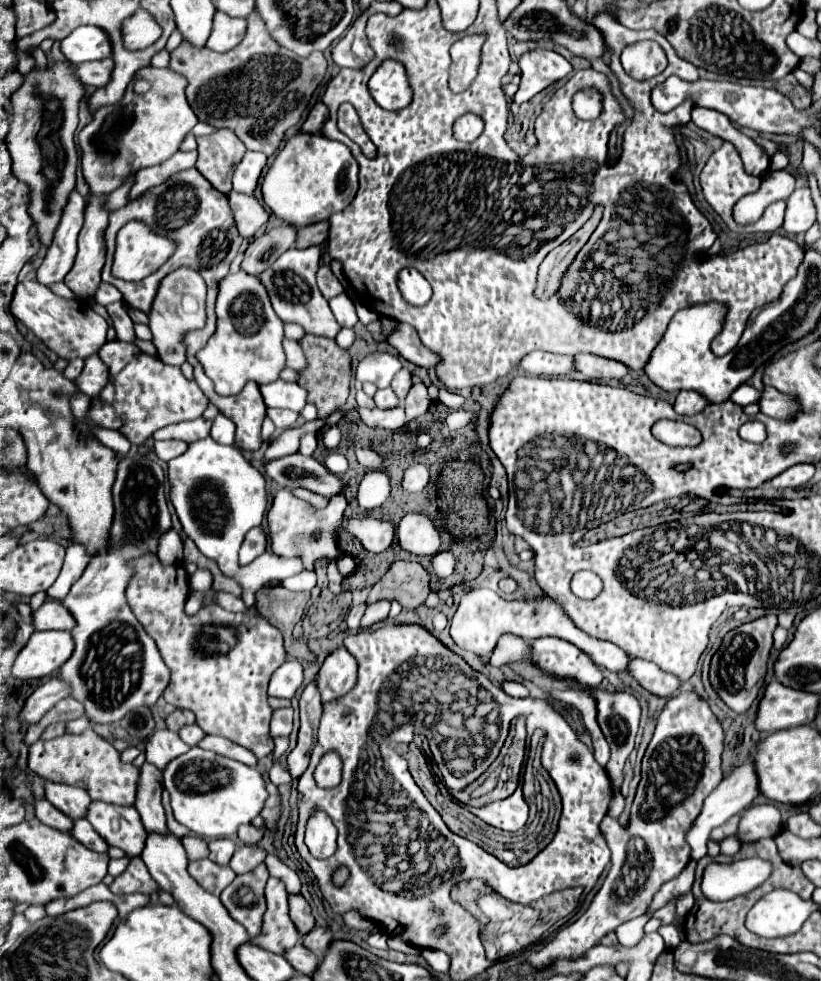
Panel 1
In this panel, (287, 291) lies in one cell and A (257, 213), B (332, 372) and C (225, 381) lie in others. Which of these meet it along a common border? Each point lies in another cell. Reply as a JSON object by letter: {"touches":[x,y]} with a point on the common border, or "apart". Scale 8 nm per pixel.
{"A":"apart","B":{"touches":[319,335]},"C":{"touches":[268,299]}}

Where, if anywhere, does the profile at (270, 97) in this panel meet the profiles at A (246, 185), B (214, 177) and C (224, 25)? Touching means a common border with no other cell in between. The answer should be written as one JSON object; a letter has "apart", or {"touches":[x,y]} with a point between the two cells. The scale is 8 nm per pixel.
{"A":{"touches":[258,151]},"B":{"touches":[235,136]},"C":{"touches":[235,45]}}

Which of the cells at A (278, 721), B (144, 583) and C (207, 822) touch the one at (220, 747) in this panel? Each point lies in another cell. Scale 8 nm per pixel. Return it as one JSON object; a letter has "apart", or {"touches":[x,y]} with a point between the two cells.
{"A":"apart","B":{"touches":[235,742]},"C":{"touches":[225,756]}}

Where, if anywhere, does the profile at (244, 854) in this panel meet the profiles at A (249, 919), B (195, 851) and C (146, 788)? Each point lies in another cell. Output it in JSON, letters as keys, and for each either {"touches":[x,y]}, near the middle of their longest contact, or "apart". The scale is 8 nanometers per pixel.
{"A":{"touches":[250,870]},"B":"apart","C":"apart"}

